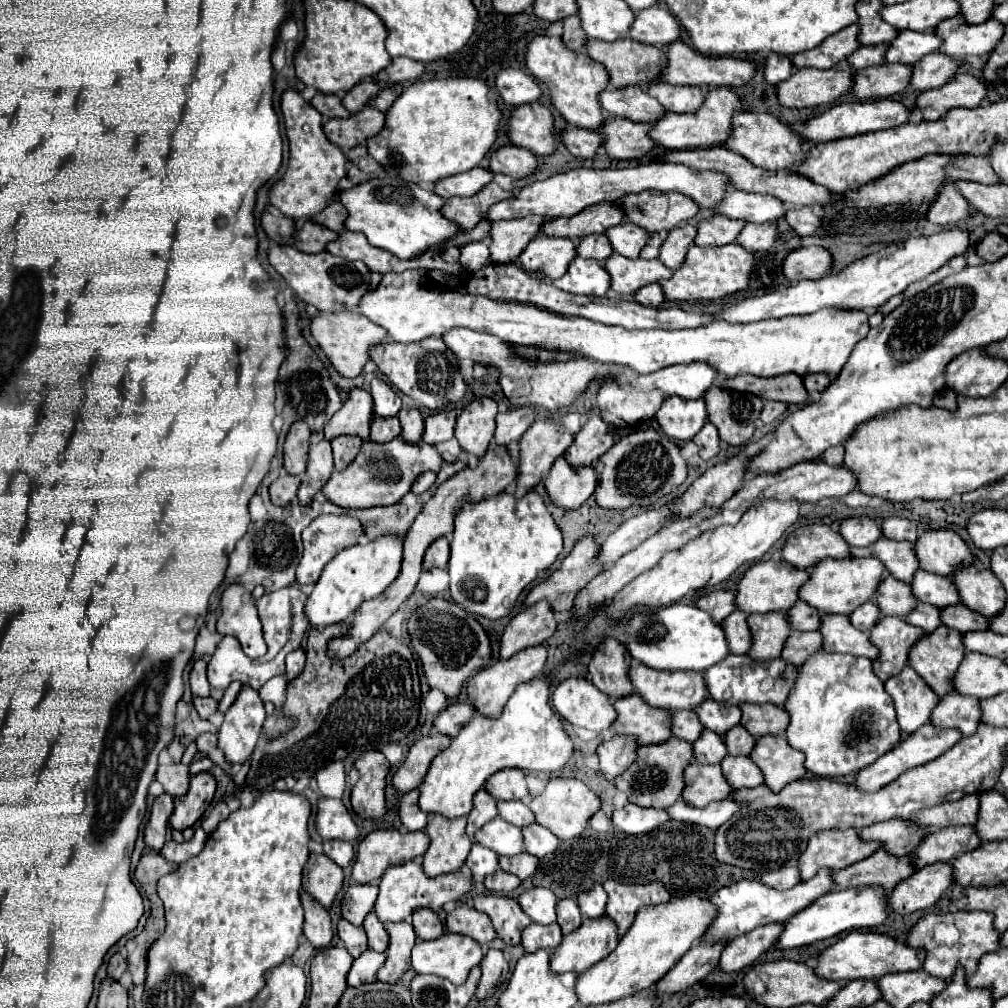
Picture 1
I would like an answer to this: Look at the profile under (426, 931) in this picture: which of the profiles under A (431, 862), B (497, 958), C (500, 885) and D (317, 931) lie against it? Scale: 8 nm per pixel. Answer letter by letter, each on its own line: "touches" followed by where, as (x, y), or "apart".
A: apart
B: apart
C: apart
D: apart

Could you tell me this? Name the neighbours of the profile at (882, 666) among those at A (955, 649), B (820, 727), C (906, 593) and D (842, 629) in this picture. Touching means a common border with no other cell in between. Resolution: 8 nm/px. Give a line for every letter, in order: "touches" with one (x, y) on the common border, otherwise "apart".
A: touches (913, 647)
B: touches (876, 674)
C: touches (893, 615)
D: touches (875, 646)

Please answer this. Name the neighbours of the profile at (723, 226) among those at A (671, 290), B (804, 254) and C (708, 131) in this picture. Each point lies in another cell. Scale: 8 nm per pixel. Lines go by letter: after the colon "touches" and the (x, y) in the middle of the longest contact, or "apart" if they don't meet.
A: touches (714, 247)
B: apart
C: apart

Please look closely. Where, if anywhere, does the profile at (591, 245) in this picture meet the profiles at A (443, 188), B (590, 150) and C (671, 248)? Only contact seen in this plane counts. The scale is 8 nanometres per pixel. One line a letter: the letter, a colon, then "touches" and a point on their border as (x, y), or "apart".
A: apart
B: apart
C: apart

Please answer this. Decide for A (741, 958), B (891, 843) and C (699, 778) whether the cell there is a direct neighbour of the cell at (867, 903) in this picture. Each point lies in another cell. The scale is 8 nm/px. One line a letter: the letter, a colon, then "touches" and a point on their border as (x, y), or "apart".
A: touches (778, 935)
B: apart
C: apart

